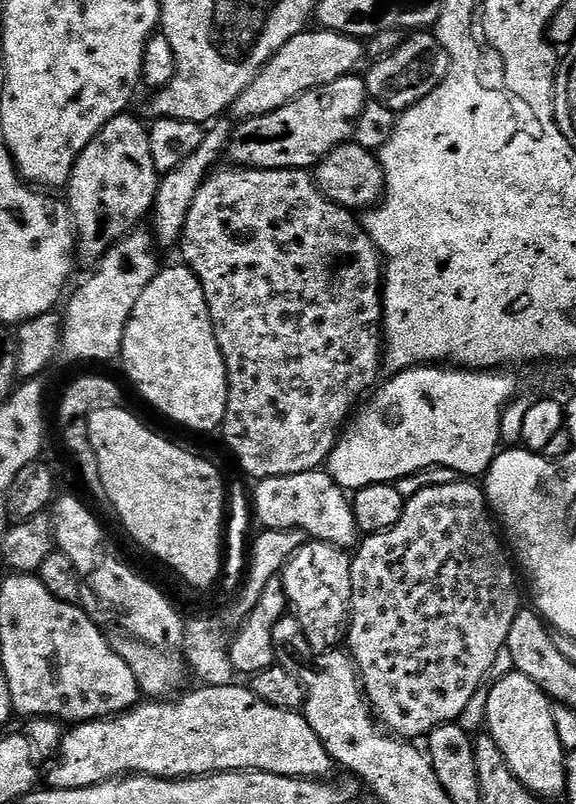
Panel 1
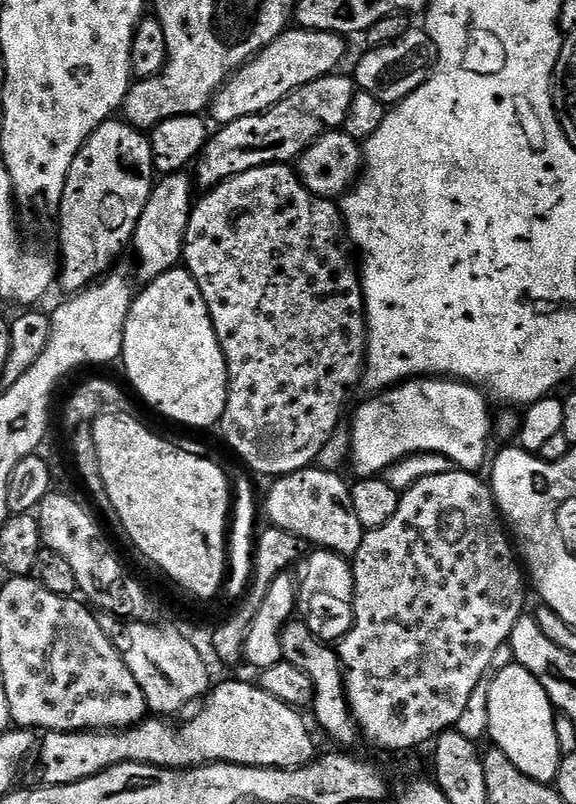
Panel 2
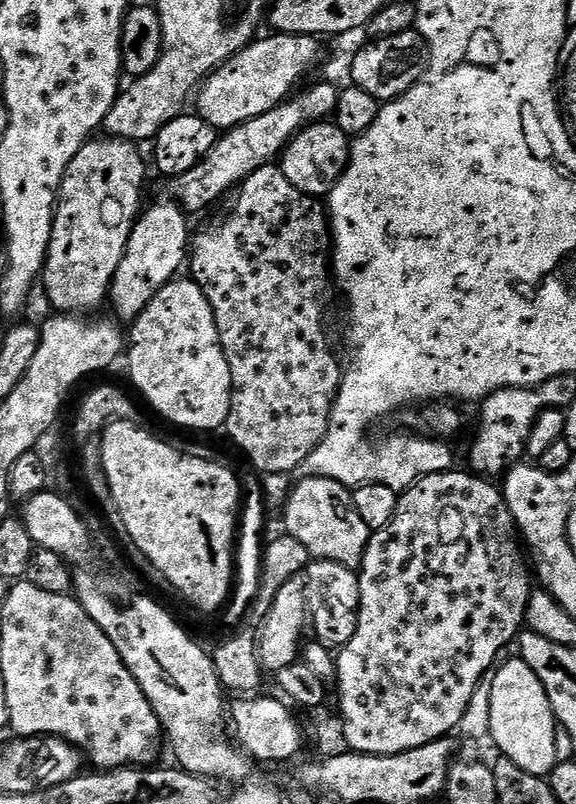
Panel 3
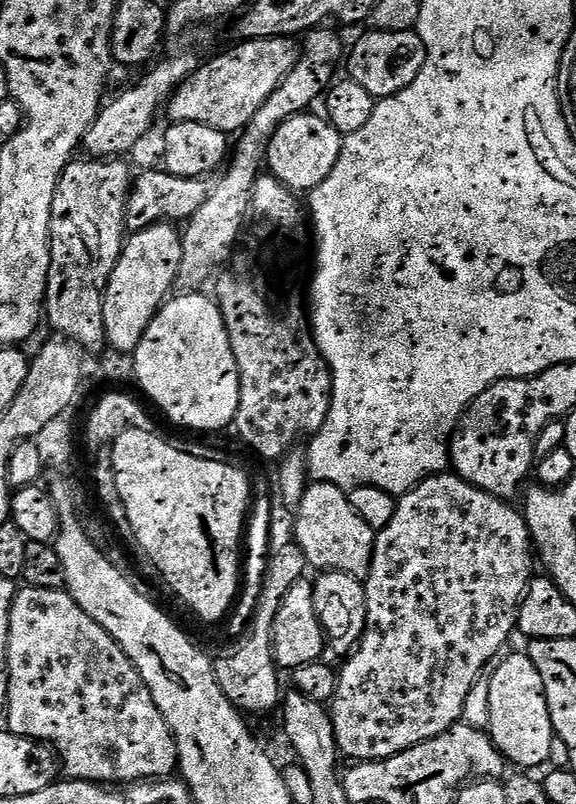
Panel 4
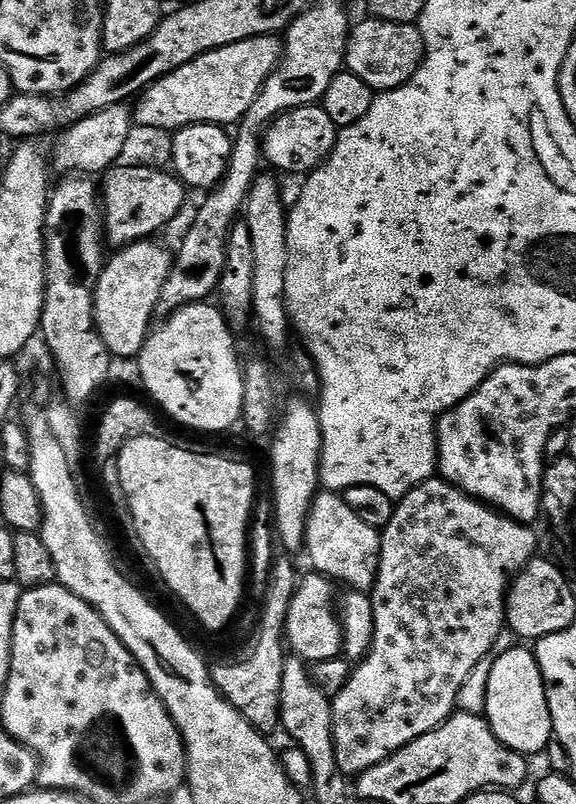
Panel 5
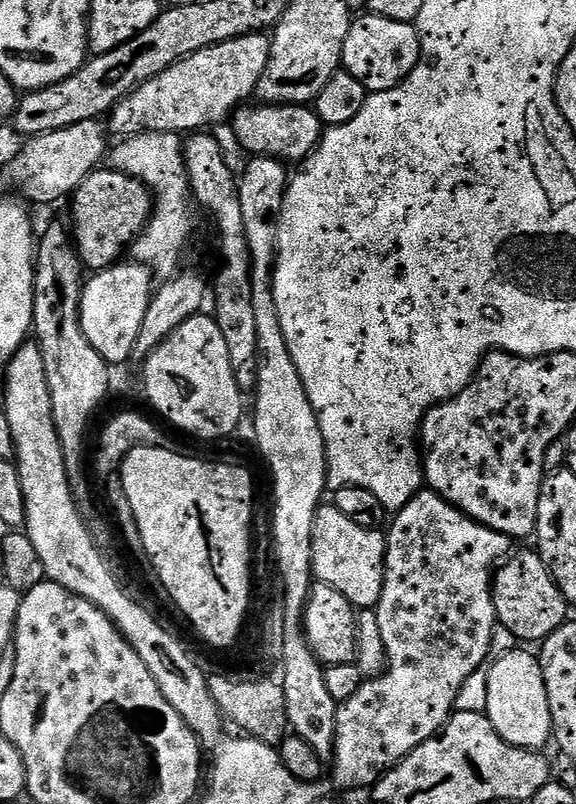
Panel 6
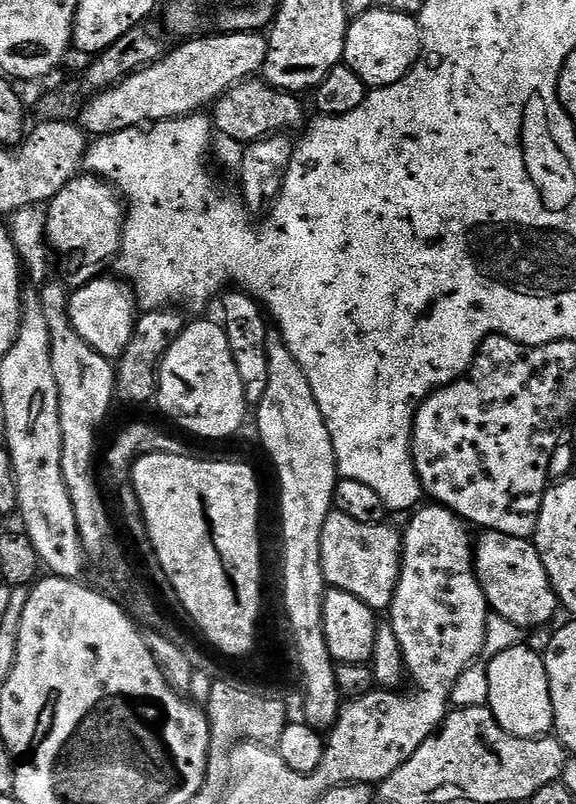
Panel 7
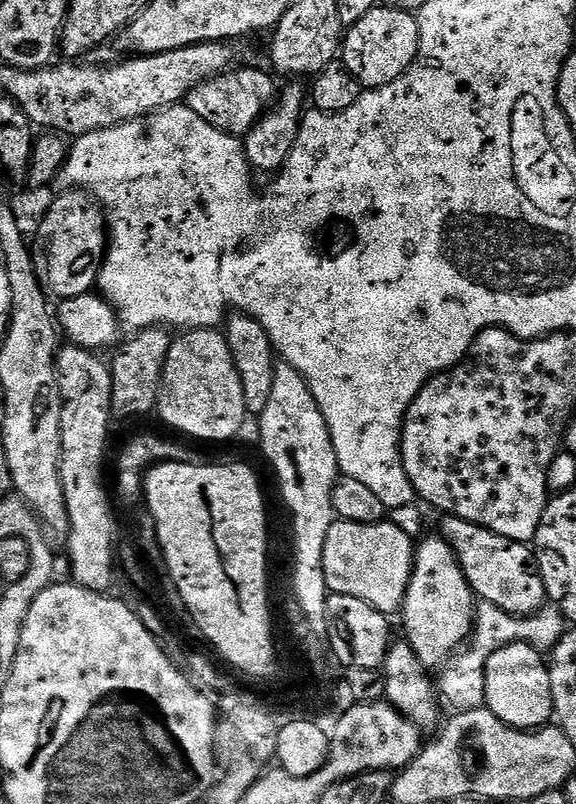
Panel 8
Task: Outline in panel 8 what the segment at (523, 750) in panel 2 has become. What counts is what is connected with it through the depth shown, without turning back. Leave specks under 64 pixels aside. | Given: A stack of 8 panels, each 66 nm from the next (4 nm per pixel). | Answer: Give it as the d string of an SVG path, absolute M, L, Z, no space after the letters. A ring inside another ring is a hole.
M507 644L486 662L484 671L484 702L509 728L535 730L553 719L552 687L548 664L531 644Z

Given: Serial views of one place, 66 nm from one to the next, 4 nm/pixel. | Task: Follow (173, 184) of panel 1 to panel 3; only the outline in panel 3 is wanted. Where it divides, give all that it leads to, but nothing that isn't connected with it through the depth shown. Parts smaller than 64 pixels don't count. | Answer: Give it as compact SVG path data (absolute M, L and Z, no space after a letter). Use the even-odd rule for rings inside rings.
M164 200L161 204L152 204L149 208L147 205L132 227L126 254L114 274L110 289L110 308L112 304L113 310L117 312L115 315L121 321L136 321L146 310L146 306L150 306L150 302L156 297L158 290L162 290L172 280L177 279L179 272L176 271L183 264L185 267L186 261L189 259L189 217L179 203L169 200Z

